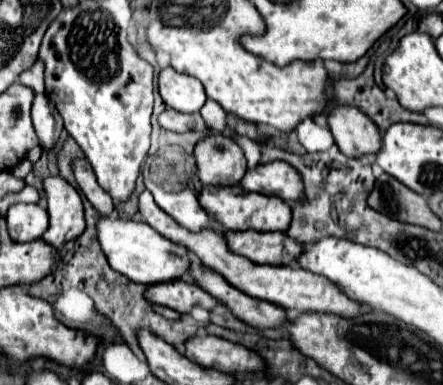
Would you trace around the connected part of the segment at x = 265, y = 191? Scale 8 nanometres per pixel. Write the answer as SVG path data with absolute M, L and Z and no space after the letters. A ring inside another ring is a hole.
M270 161L248 169L244 179L238 183L244 191L254 191L262 195L276 195L286 203L294 203L304 195L304 185L300 173L284 161Z

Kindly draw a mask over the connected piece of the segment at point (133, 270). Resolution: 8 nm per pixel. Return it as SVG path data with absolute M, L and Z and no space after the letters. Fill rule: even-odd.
M98 217L96 233L98 233L100 247L110 263L110 267L136 283L144 283L144 285L162 283L162 281L184 277L184 273L188 271L188 261L190 261L188 249L164 239L160 233L156 233L146 223Z

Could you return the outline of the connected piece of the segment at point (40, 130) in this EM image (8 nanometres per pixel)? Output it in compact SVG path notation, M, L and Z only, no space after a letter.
M36 93L32 103L32 121L36 135L40 139L40 145L44 149L52 149L62 133L62 117L58 109L52 105L52 101L44 93Z

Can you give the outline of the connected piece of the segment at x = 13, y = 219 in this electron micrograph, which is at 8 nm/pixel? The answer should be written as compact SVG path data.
M14 203L6 213L6 223L14 241L34 241L48 229L48 213L38 203Z

